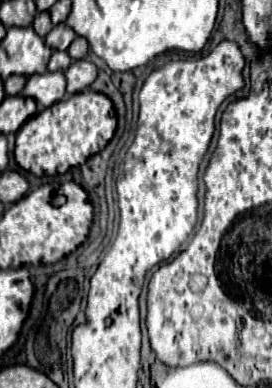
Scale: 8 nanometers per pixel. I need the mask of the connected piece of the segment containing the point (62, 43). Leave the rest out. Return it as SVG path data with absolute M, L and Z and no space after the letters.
M57 24L53 26L53 30L45 36L45 42L47 46L51 46L53 50L67 50L69 44L75 40L75 30L71 30L69 26L65 24Z

